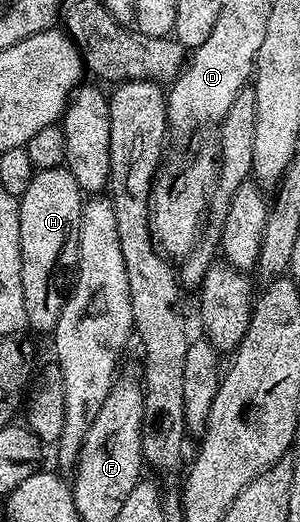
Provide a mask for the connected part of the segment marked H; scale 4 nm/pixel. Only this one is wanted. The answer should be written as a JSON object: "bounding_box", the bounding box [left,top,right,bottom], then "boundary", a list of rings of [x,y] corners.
{"bounding_box":[18,166,85,333],"boundary":[[[66,166],[53,170],[38,170],[29,190],[18,197],[19,221],[21,222],[21,290],[25,298],[27,328],[35,332],[54,333],[61,318],[63,302],[68,295],[75,275],[75,265],[79,263],[79,227],[83,217],[85,194],[77,186],[77,178]]]}

